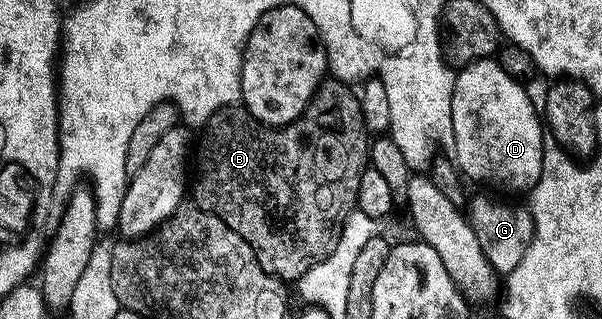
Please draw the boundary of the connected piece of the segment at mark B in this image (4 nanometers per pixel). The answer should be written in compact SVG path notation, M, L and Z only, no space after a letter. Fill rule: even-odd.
M327 77L302 115L284 127L259 123L242 105L222 107L202 124L193 147L189 195L194 206L213 213L253 249L261 269L284 281L305 275L312 264L335 251L344 220L356 206L363 168L369 163L369 132L363 122L356 92L346 82Z

